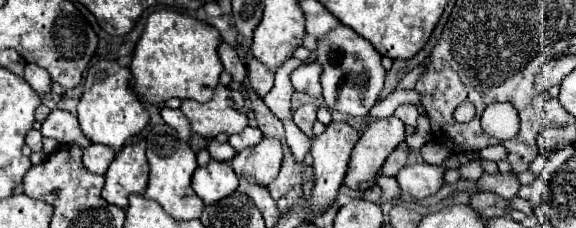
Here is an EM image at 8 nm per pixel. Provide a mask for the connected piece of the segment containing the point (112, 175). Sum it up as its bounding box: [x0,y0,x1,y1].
[102,140,150,210]

